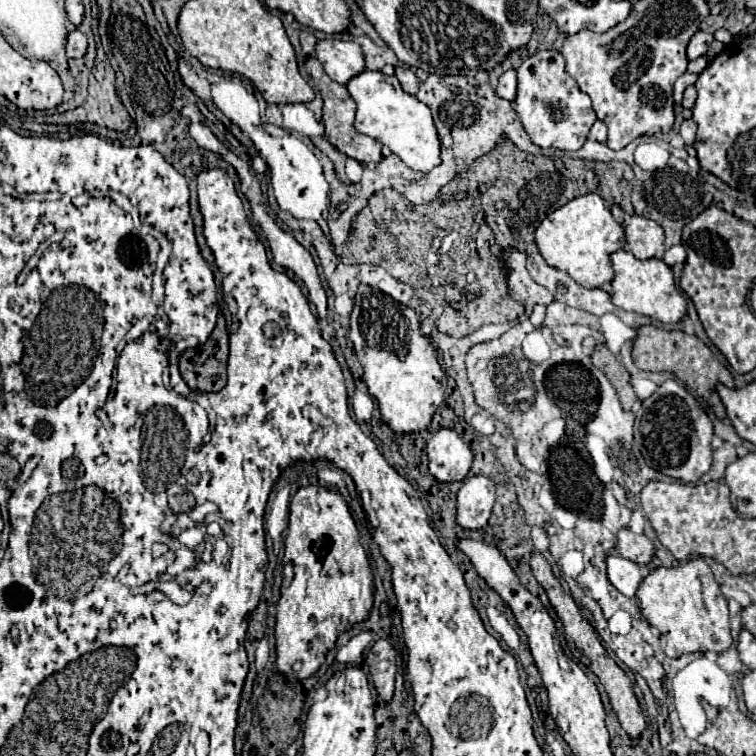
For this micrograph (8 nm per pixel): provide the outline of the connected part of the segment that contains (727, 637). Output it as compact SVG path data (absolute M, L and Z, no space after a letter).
M690 559L676 567L656 567L642 579L636 599L642 619L654 625L666 639L664 653L668 657L680 657L694 651L722 653L732 645L726 597L702 559Z

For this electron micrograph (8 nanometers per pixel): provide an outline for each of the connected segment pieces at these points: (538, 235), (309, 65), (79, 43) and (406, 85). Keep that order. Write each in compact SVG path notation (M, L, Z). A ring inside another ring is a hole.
M596 193L580 195L544 217L534 231L534 241L548 265L570 273L576 283L588 289L602 287L612 281L614 271L610 253L626 249L624 229L614 221L606 201Z
M308 57L306 63L304 63L304 67L306 67L306 73L310 75L310 79L314 81L314 85L320 89L322 99L324 99L322 123L324 123L324 127L326 127L326 137L328 137L328 141L330 141L338 151L346 153L348 157L352 157L352 159L356 159L356 161L360 161L360 163L364 163L364 165L378 163L378 161L382 159L382 143L380 143L378 139L372 139L372 137L368 137L368 135L362 135L362 133L358 133L358 131L354 129L356 105L354 105L354 99L348 95L346 87L344 87L344 85L338 85L336 81L332 81L332 79L324 73L324 69L322 69L322 65L320 65L320 61L318 61L316 57Z
M78 29L68 33L68 43L66 43L66 55L68 57L74 57L74 59L84 57L86 47L88 47L88 43L86 43L86 35L84 33L80 33Z
M396 67L396 77L398 77L398 81L400 81L400 85L402 85L402 89L406 93L416 95L416 91L418 91L418 79L412 73L412 69L408 69L408 67Z

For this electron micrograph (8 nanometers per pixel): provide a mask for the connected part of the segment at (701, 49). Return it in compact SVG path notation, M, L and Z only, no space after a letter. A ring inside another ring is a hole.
M698 31L698 33L690 39L690 43L688 43L688 51L686 51L688 59L694 61L694 59L698 59L700 55L706 55L706 51L710 49L710 43L712 43L712 41L714 41L714 35L712 35L712 33Z

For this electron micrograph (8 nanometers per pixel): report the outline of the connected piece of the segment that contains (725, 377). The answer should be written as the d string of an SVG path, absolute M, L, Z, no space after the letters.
M642 325L636 329L636 337L632 341L632 361L638 369L642 371L668 371L674 373L682 383L688 385L688 389L698 395L700 399L704 399L708 403L708 407L722 419L726 417L724 405L716 393L714 383L724 383L728 387L734 387L732 383L732 375L728 373L728 369L714 357L714 353L696 337L696 335L688 335L682 331L666 331L654 325Z

